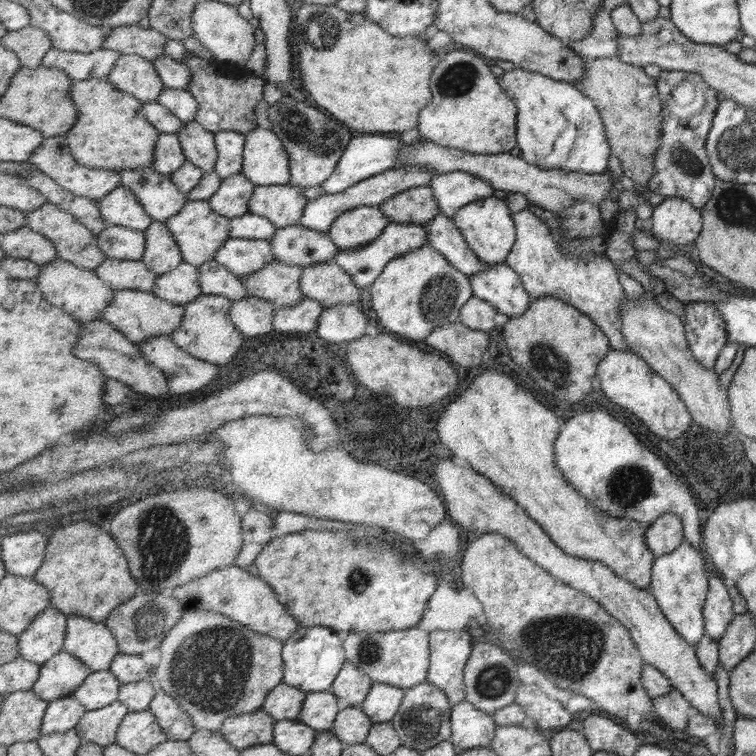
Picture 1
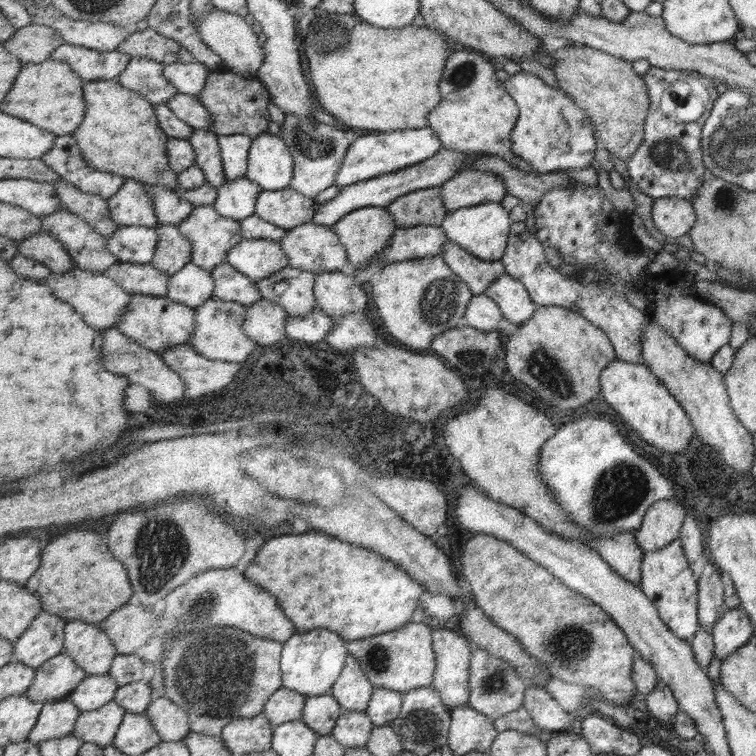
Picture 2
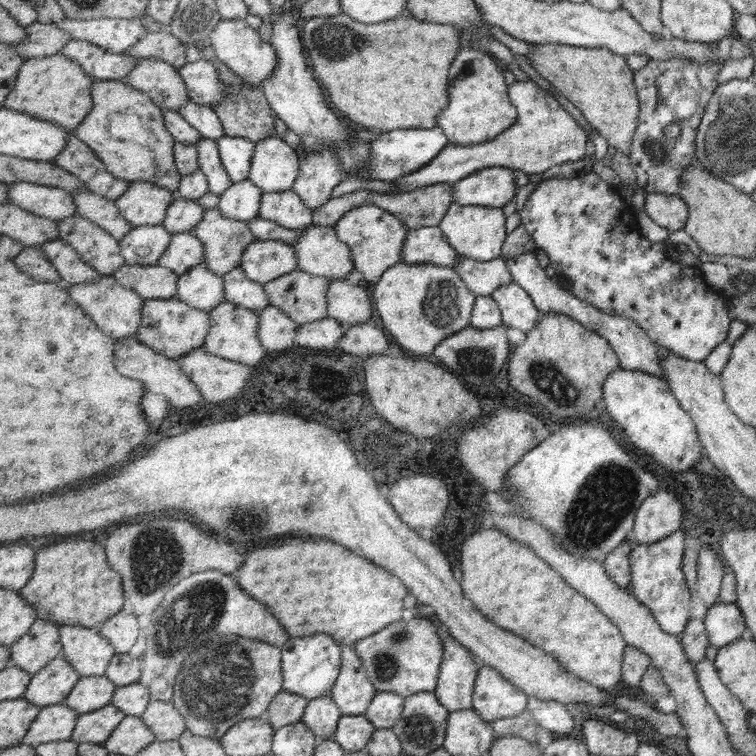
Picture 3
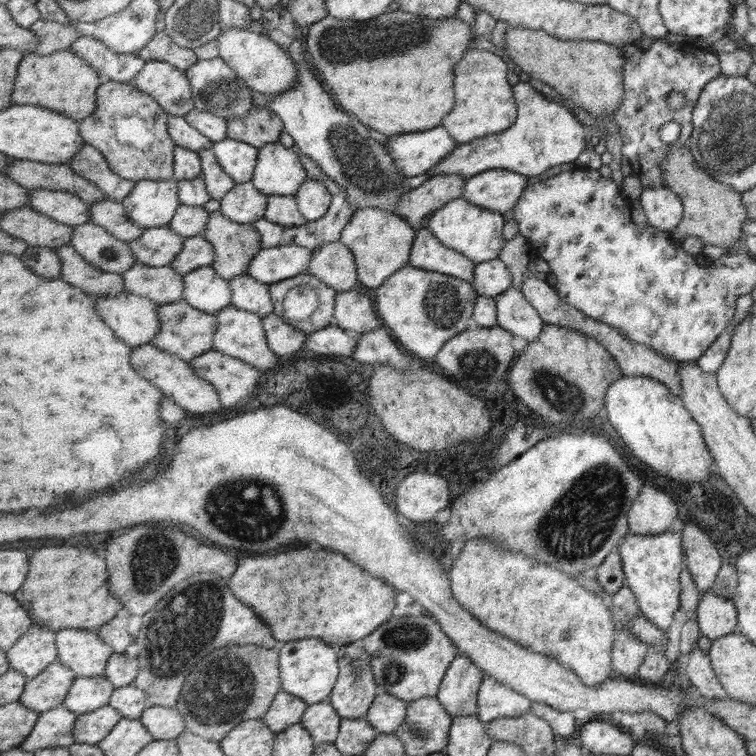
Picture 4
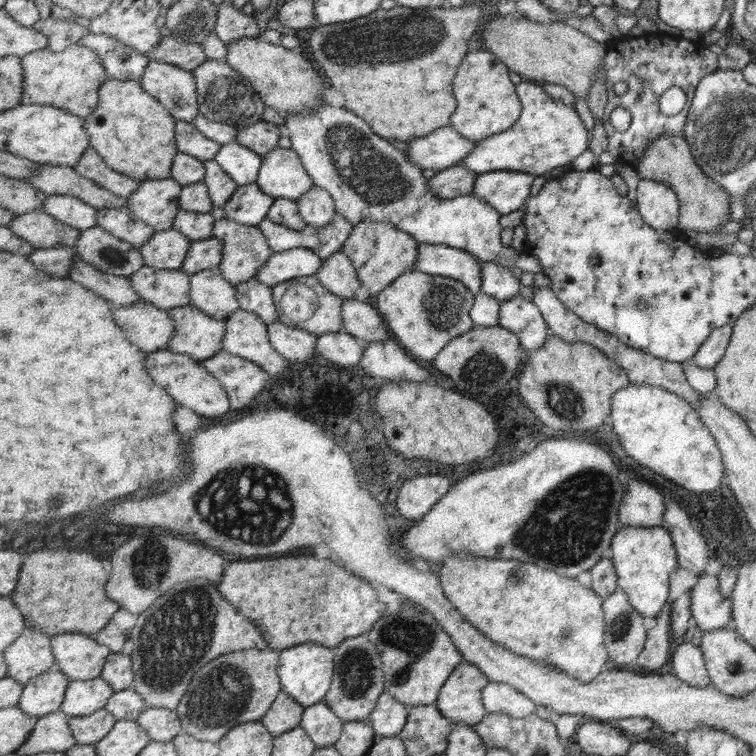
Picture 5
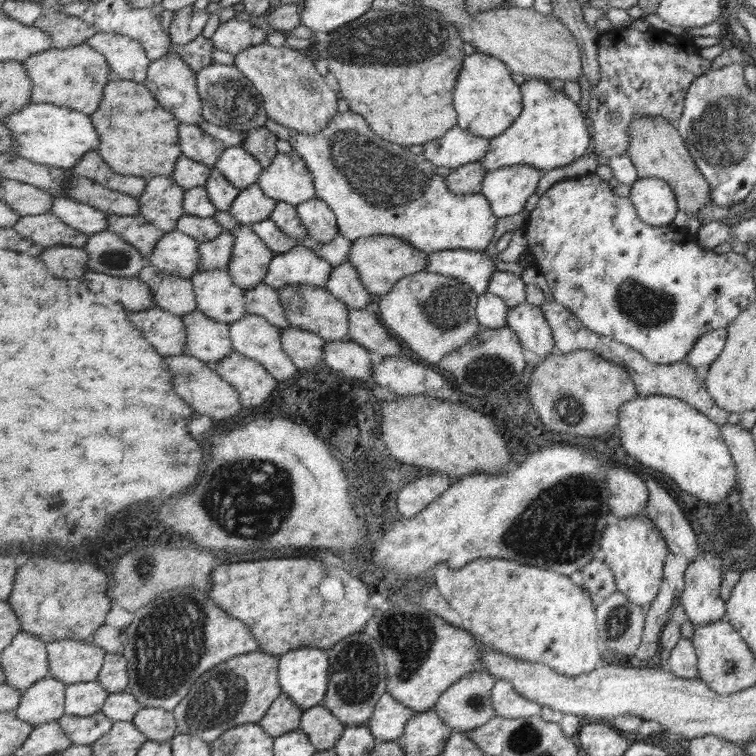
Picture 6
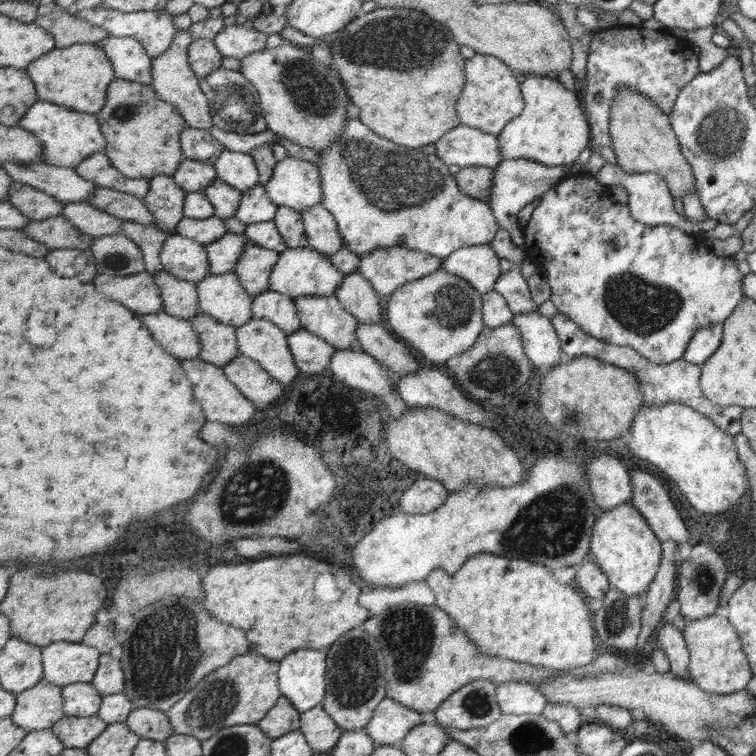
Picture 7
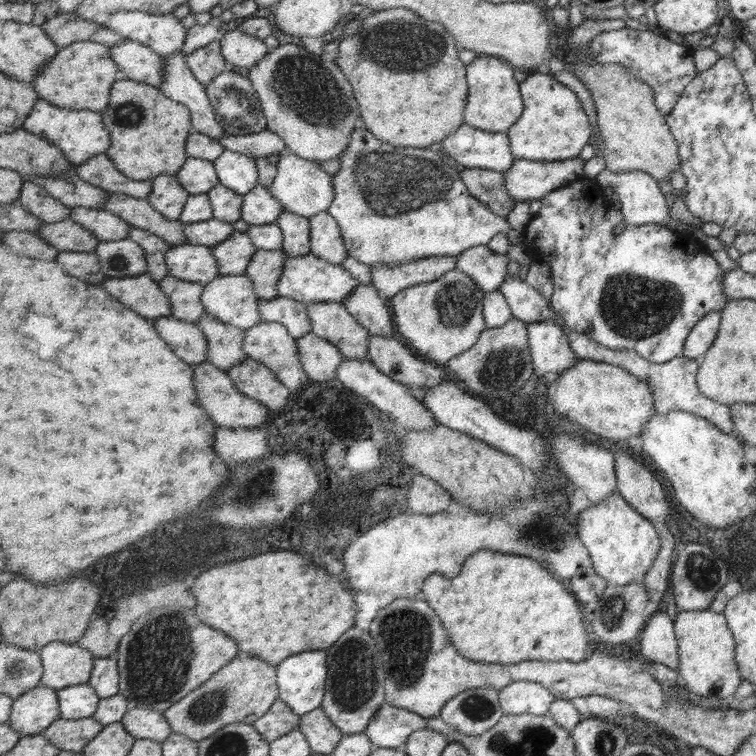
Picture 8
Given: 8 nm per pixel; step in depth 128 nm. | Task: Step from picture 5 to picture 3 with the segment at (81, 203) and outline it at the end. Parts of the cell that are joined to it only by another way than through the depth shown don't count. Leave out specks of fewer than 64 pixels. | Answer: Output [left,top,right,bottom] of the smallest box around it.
[9,182,78,221]

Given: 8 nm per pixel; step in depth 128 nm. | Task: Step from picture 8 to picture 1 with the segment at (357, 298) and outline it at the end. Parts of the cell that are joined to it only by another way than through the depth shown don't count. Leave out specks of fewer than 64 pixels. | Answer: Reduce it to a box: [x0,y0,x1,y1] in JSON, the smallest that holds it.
[270,224,339,267]

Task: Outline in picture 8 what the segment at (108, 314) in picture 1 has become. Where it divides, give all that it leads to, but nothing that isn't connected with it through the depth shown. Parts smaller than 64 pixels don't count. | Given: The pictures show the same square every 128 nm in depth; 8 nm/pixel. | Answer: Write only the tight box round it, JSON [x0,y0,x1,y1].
[196,312,248,371]

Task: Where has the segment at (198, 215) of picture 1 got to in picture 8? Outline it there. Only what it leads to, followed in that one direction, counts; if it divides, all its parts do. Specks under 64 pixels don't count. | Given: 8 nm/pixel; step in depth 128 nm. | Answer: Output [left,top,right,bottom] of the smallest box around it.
[246,249,288,300]

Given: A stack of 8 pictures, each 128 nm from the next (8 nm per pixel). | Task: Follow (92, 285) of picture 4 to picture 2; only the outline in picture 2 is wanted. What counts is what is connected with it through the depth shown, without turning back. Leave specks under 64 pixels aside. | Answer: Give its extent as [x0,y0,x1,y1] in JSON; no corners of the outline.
[19,232,76,272]

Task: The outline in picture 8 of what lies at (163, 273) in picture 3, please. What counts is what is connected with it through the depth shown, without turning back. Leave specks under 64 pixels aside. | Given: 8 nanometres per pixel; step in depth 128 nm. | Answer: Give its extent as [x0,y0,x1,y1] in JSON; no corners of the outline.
[159,274,206,323]

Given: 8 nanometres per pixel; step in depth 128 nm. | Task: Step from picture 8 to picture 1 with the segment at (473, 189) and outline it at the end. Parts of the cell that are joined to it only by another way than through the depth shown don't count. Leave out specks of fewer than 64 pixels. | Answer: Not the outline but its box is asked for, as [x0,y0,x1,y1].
[379,186,441,225]

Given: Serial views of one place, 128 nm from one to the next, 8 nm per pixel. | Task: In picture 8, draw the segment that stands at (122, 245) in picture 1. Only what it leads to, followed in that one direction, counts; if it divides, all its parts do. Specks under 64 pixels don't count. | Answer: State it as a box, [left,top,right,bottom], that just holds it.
[166,244,221,285]

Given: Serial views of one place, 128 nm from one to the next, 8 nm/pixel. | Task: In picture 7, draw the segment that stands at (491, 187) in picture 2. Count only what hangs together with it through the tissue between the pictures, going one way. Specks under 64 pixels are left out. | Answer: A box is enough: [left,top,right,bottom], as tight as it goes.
[492,159,567,248]

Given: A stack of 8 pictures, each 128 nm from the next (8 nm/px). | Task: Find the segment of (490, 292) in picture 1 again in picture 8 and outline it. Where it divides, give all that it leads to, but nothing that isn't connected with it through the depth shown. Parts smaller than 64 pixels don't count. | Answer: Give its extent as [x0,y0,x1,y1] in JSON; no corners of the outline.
[527,320,578,378]

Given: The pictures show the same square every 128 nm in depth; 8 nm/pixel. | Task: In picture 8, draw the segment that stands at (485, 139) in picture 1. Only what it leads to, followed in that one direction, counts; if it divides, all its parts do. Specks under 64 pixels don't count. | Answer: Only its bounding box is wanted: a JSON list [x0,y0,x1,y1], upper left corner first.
[464,55,525,133]

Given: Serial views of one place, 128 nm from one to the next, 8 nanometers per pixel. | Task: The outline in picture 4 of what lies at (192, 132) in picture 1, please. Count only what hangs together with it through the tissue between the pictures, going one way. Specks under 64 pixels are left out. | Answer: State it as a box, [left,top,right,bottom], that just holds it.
[200,148,235,200]

